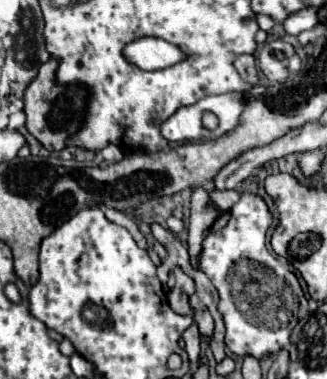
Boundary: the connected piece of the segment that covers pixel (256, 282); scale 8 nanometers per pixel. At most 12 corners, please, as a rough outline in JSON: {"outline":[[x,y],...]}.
{"outline":[[244,192],[198,268],[224,342],[264,360],[288,346],[298,278],[266,248],[272,216]]}

